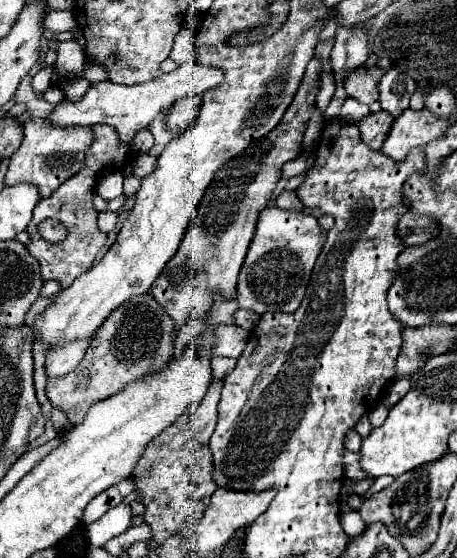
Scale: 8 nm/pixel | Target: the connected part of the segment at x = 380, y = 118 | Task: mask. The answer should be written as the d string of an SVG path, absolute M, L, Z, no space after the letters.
M383 110L377 112L377 114L371 114L367 118L363 118L359 122L359 130L361 130L363 142L369 148L379 150L383 146L383 140L387 138L387 132L391 130L391 124L393 124L393 116L389 116Z

